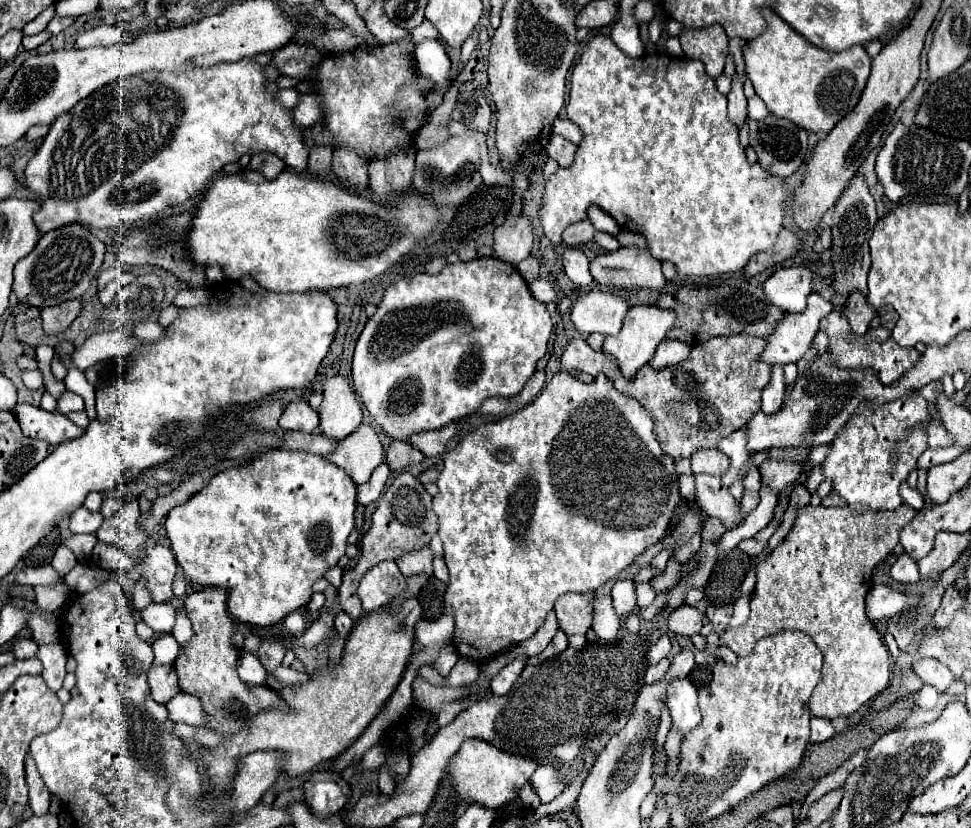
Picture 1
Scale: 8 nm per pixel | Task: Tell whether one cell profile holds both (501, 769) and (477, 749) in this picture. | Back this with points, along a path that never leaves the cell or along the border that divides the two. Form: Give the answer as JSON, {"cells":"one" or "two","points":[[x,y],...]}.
{"cells":"one","points":[[489,757]]}

